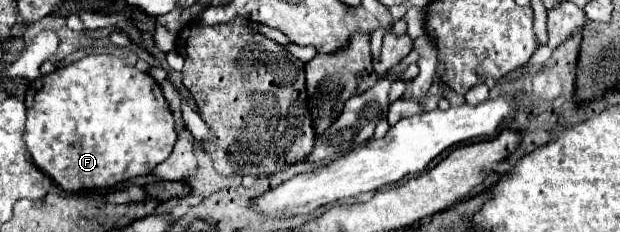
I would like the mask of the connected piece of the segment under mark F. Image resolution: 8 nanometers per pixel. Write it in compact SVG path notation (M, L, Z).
M88 55L80 61L74 61L66 67L60 67L48 75L42 75L40 79L34 79L30 85L28 85L28 91L26 91L26 133L24 133L24 143L26 143L26 149L28 153L32 155L36 167L40 171L44 171L46 175L50 175L64 191L68 193L74 193L74 191L80 191L84 187L92 189L92 187L112 187L116 183L122 183L122 181L128 181L132 177L142 177L142 175L152 175L152 171L156 169L156 165L160 165L162 161L166 161L174 149L174 143L176 143L176 131L174 131L174 119L172 119L172 113L170 113L170 107L160 91L160 85L148 75L148 73L142 73L138 71L136 67L128 67L120 57L116 55Z

